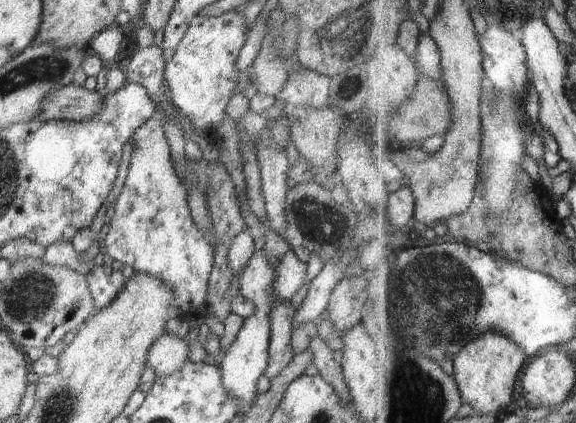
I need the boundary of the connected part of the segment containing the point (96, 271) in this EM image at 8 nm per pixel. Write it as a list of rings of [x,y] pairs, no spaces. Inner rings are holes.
[[[109,261],[100,266],[91,265],[85,277],[97,310],[108,307],[118,297],[118,293],[124,289],[126,283],[122,271],[111,268]]]

